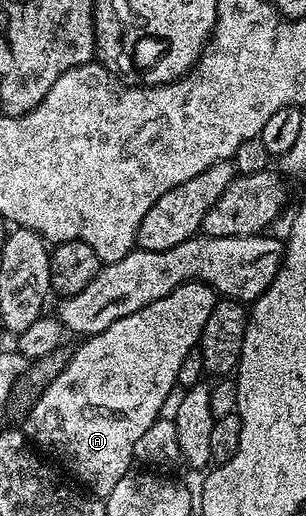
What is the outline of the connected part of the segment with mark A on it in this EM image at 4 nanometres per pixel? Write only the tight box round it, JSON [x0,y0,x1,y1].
[24,281,216,499]

